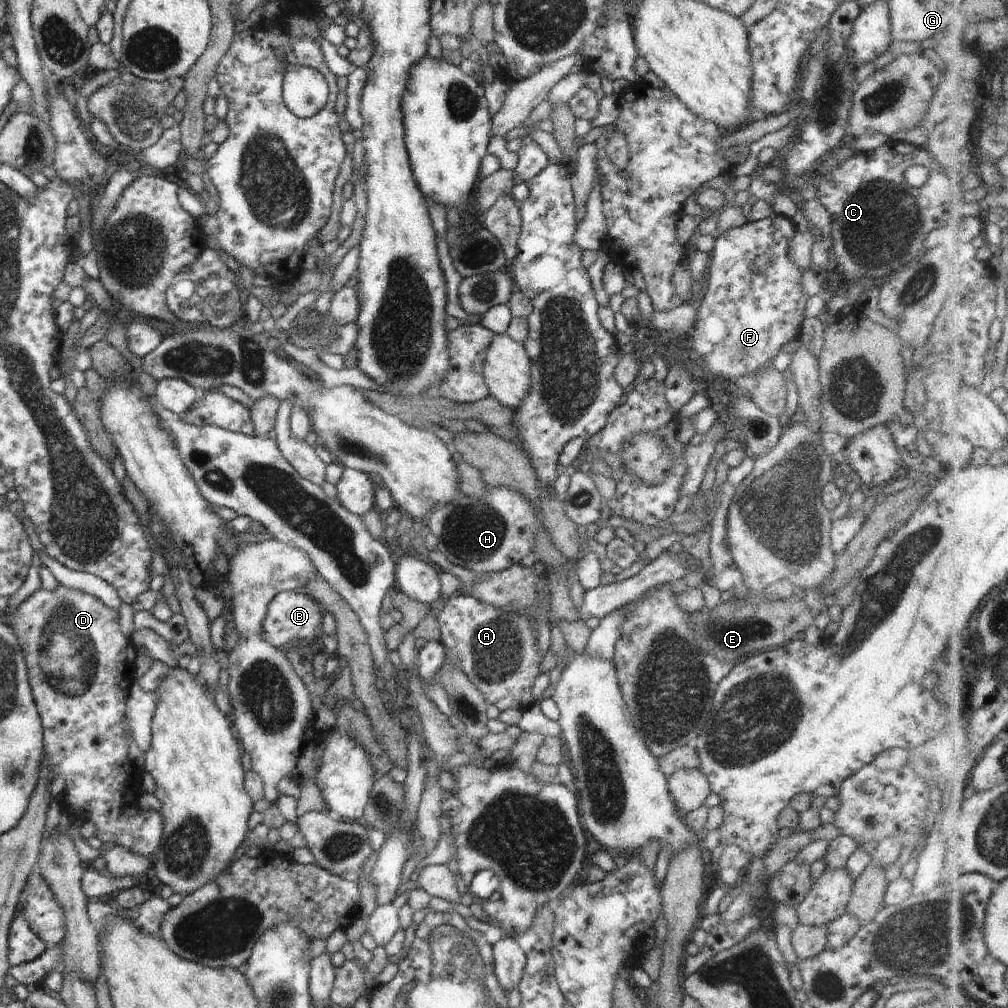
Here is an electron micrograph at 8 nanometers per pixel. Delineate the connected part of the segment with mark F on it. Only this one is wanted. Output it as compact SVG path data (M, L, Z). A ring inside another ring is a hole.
M772 210L765 219L714 233L715 245L709 263L708 290L697 310L695 325L691 330L694 338L689 353L702 356L707 382L717 379L722 382L723 388L723 382L730 380L734 383L737 378L746 374L753 376L757 370L772 364L772 359L782 351L785 344L798 338L802 321L806 318L804 308L809 296L802 294L799 287L805 268L794 264L789 256L788 243L796 232L791 219ZM756 263L763 264L762 274L752 270Z

